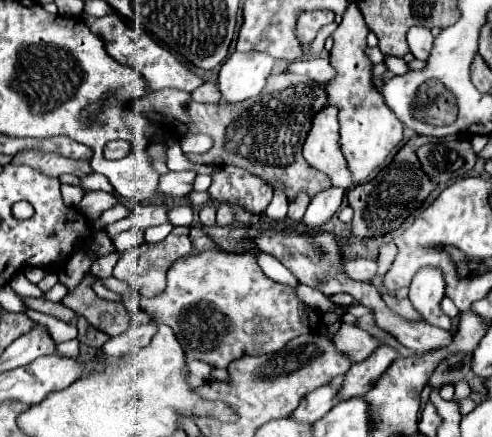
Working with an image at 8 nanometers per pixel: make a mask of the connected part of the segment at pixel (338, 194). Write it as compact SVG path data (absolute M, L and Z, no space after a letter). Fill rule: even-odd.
M331 187L323 193L319 193L307 207L307 213L303 217L303 225L307 229L313 229L313 231L319 231L341 207L343 201L343 195L346 190L338 187Z

